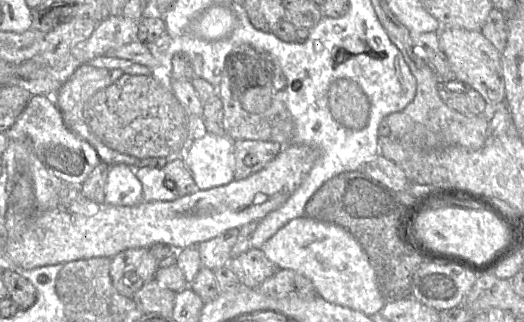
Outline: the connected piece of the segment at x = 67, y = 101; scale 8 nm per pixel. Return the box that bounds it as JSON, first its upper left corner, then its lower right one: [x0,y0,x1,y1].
[52,55,176,170]

